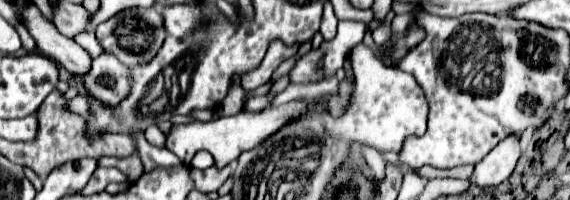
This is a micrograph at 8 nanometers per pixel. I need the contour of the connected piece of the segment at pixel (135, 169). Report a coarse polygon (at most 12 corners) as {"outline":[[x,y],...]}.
{"outline":[[136,153],[100,157],[98,167],[116,167],[134,183],[144,173]]}

